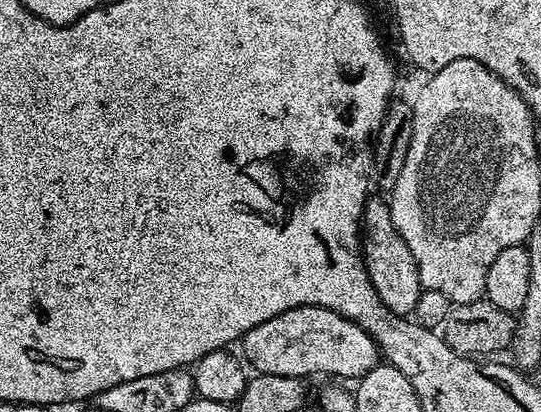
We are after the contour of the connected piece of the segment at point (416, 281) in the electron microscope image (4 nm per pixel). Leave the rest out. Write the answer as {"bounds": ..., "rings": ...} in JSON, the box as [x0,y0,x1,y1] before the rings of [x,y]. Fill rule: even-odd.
{"bounds":[360,196,423,314],"rings":[[[371,196],[363,208],[360,225],[360,252],[363,261],[366,262],[366,273],[376,295],[380,295],[380,299],[393,313],[413,314],[423,290],[418,274],[418,261],[398,234],[389,204],[383,198],[381,201],[380,198]]]}

